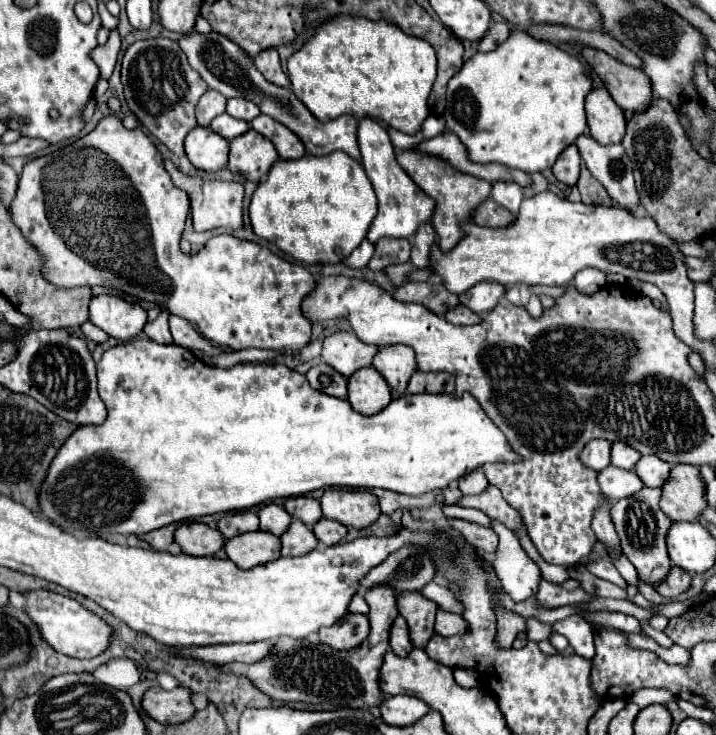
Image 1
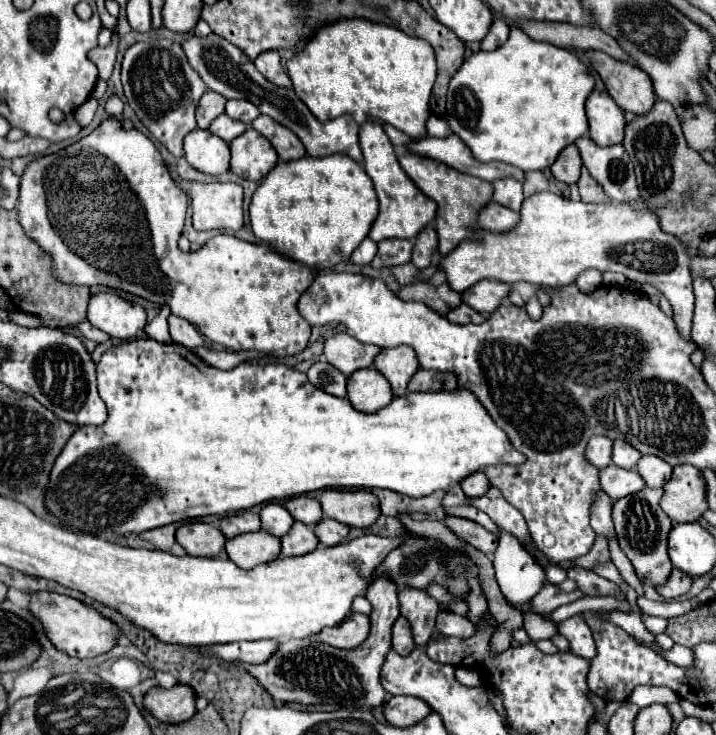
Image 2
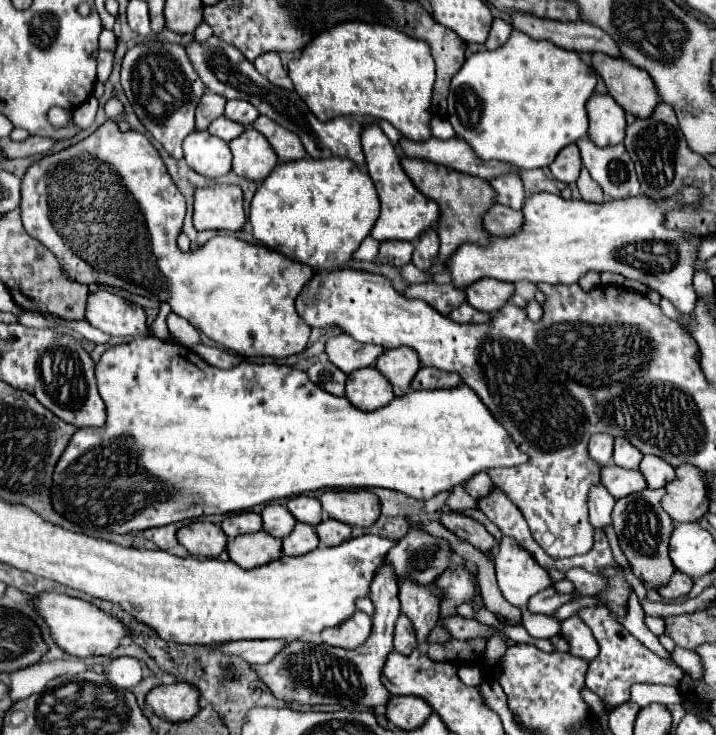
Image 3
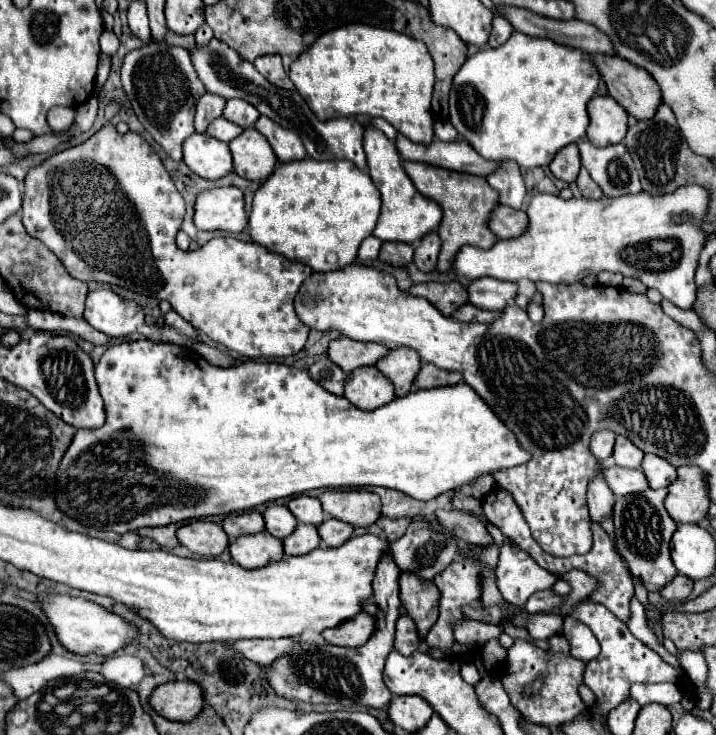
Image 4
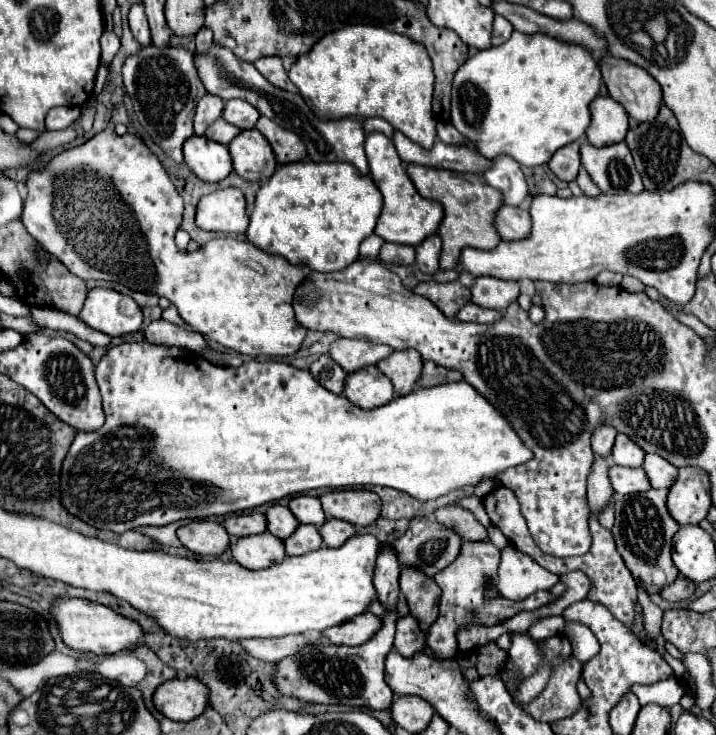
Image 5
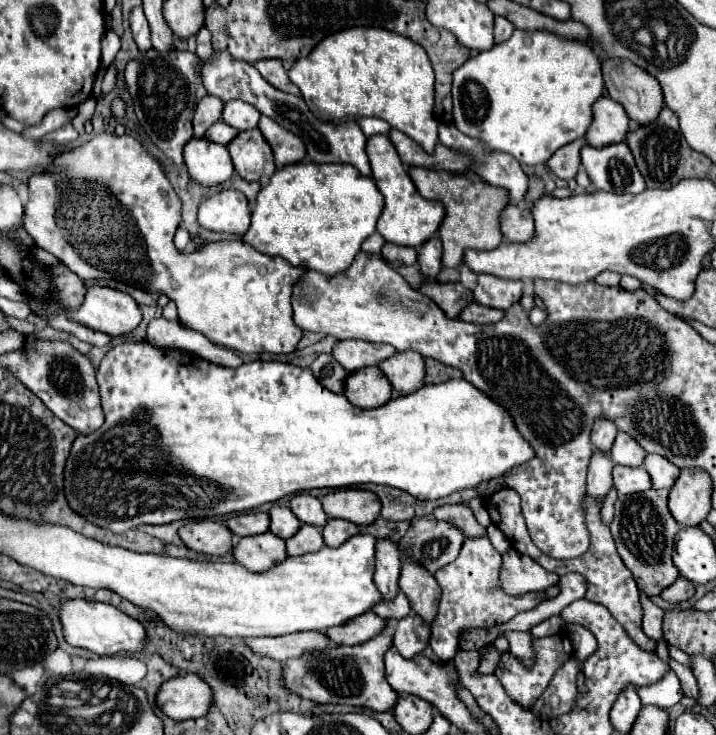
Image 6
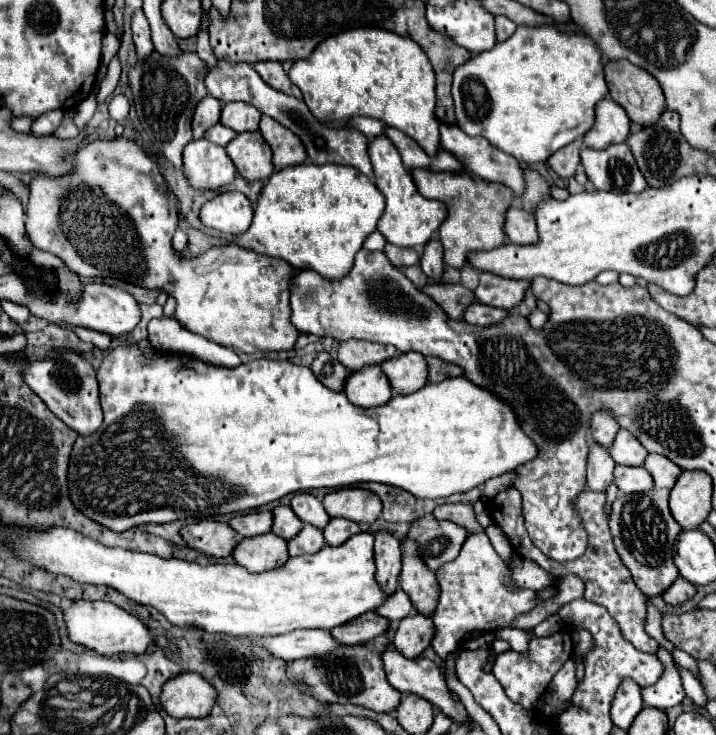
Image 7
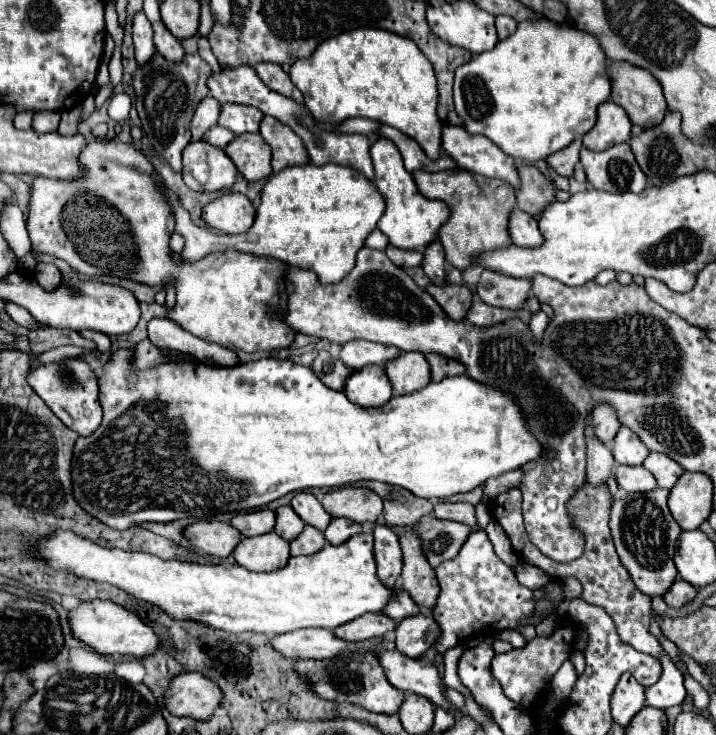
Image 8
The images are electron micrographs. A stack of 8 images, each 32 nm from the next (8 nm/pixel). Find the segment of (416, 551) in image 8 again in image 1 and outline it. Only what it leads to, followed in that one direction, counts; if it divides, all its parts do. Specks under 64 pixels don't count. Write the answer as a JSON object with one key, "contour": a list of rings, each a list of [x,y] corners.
{"contour":[[[400,592],[396,596],[398,612],[406,618],[410,628],[410,638],[416,648],[424,648],[434,636],[434,616],[438,604],[422,596],[420,592]]]}

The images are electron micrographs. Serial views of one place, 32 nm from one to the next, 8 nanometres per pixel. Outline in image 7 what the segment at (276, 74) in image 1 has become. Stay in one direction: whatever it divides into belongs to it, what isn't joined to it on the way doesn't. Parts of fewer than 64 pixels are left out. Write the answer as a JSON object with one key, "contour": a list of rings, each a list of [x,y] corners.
{"contour":[[[258,62],[258,64],[254,64],[254,68],[256,68],[256,72],[260,74],[260,78],[262,78],[268,86],[272,86],[272,88],[276,88],[278,92],[284,92],[284,94],[288,94],[288,96],[302,98],[302,92],[290,82],[290,78],[288,78],[288,74],[284,72],[284,68],[282,68],[280,62]]]}

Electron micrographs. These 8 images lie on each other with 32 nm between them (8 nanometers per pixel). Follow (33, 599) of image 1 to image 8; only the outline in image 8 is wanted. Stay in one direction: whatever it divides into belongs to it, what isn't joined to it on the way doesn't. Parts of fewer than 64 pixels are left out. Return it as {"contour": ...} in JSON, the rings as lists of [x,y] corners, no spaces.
{"contour":[[[110,600],[80,602],[80,606],[70,612],[70,626],[76,638],[80,638],[104,656],[144,658],[160,650],[160,638],[156,636],[156,632],[152,632],[152,628],[144,624],[134,612],[128,612],[124,606]]]}

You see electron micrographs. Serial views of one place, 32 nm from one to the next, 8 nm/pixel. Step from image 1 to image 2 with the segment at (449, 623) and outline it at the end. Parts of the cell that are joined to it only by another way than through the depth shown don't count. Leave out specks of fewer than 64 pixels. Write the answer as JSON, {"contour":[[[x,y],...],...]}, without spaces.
{"contour":[[[440,612],[436,620],[436,630],[440,630],[444,636],[456,636],[456,638],[468,638],[476,634],[476,624],[472,624],[468,618],[452,614],[452,612]]]}

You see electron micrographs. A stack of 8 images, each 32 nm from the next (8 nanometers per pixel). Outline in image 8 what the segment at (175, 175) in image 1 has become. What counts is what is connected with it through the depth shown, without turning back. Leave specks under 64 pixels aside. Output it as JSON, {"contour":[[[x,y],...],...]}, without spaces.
{"contour":[[[224,194],[212,200],[204,210],[202,218],[208,226],[220,230],[222,234],[244,234],[252,228],[254,206],[244,194]]]}

